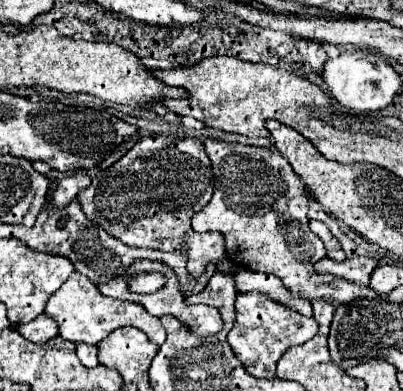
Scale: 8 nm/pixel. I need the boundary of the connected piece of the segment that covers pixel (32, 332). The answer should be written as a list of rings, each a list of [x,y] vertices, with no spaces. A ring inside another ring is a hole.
[[[41,314],[35,320],[31,320],[29,324],[19,324],[17,332],[35,344],[41,344],[41,342],[47,342],[49,338],[57,336],[57,324],[53,322],[53,318]]]

